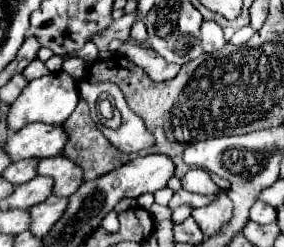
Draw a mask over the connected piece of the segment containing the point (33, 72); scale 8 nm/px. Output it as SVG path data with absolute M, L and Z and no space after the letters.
M33 60L33 62L23 70L23 78L25 78L25 80L35 80L35 78L41 78L41 76L45 76L45 74L49 74L49 70L47 70L47 66L45 66L41 60Z

